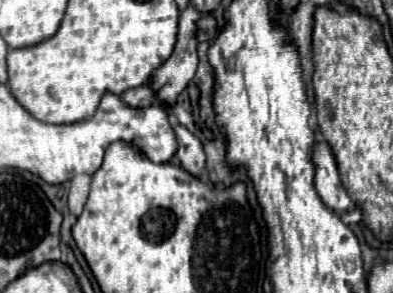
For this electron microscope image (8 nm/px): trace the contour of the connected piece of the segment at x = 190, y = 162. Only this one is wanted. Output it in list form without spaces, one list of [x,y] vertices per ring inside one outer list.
[[[175,125],[175,135],[179,149],[175,153],[175,161],[181,163],[183,169],[187,169],[191,175],[201,177],[201,171],[205,169],[205,153],[201,141],[187,131],[183,125]]]

